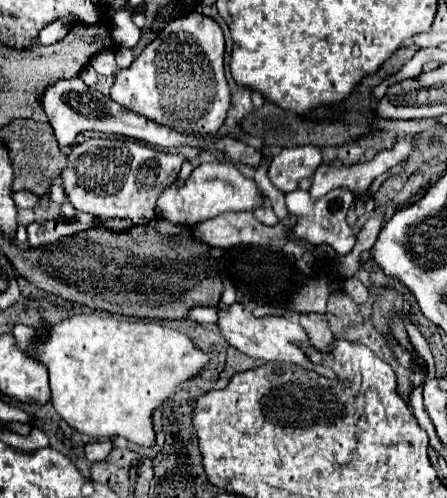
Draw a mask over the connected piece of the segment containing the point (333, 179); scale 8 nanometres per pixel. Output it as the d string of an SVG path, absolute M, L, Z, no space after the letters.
M408 134L408 136L404 136L404 138L398 138L398 142L394 144L392 150L382 150L382 152L378 152L372 162L358 162L358 164L352 164L352 166L344 166L340 160L324 162L324 164L316 170L316 174L312 176L312 186L310 186L310 190L308 190L310 196L312 196L312 200L318 200L318 198L322 198L328 190L342 188L342 186L350 188L358 198L366 198L366 196L368 196L368 190L370 190L370 186L372 186L372 182L374 182L378 176L382 176L384 172L388 172L392 166L396 166L398 162L402 162L402 160L410 154L414 140L416 140L416 136L412 136L412 134Z

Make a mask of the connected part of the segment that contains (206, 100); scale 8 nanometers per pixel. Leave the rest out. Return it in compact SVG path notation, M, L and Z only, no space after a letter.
M202 14L170 22L130 68L116 74L110 98L144 118L152 118L152 122L180 130L180 134L216 134L226 122L232 102L224 72L222 28Z

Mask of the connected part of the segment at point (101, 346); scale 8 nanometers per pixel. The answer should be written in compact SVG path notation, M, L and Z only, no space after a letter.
M76 314L52 326L46 342L26 342L32 328L14 326L14 338L22 350L44 362L50 372L54 410L78 432L92 438L126 438L132 444L152 448L152 412L176 390L200 376L210 358L186 334L158 322L118 322L94 314Z

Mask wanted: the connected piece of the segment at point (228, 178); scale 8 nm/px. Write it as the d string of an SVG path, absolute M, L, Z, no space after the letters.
M204 162L190 174L188 180L178 180L164 190L156 202L156 216L172 224L198 224L208 218L216 218L222 212L254 210L262 202L262 192L256 182L244 178L230 162Z

